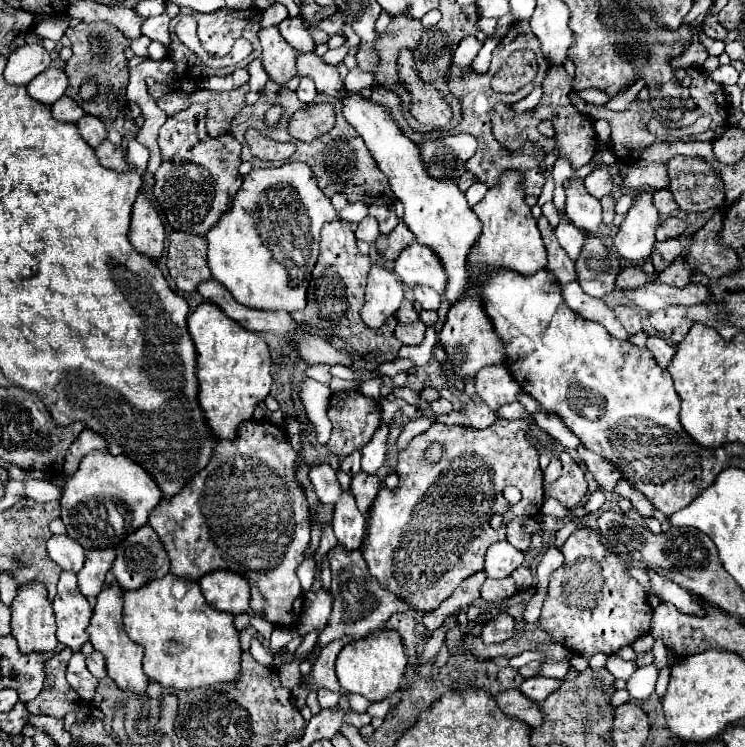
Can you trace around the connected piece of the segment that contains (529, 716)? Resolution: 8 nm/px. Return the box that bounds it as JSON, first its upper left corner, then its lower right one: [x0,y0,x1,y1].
[495,690,541,728]

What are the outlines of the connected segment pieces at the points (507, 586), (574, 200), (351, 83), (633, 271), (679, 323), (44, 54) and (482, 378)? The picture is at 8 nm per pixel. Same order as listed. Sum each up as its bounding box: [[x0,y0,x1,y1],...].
[[481,578,519,602],[565,178,603,234],[345,68,375,92],[617,266,659,288],[649,306,693,344],[5,44,49,86],[475,364,521,410]]

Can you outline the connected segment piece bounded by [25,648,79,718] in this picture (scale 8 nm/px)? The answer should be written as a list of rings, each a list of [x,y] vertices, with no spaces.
[[[65,648],[63,652],[57,652],[51,660],[45,662],[43,690],[39,692],[37,698],[25,704],[31,714],[47,714],[47,716],[63,718],[67,712],[79,708],[79,696],[65,678],[65,670],[71,654],[73,652]]]

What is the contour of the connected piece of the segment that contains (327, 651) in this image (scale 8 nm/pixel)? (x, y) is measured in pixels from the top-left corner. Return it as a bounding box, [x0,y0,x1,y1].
[305,638,351,692]

